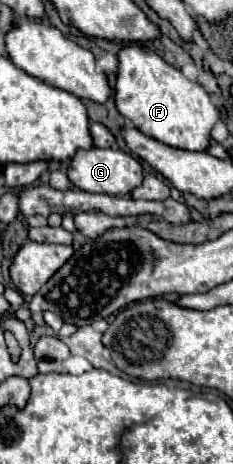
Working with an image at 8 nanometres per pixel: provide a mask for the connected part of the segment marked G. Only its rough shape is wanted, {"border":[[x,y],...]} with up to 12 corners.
{"border":[[80,149],[70,181],[88,193],[128,195],[144,181],[120,149]]}

